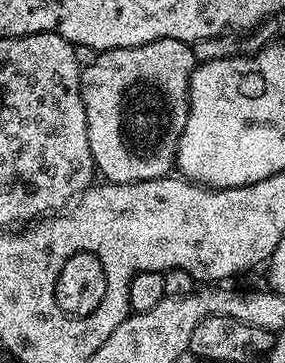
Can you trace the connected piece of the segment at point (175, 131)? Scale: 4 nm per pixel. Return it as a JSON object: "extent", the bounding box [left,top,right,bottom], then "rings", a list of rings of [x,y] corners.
{"extent":[80,39,198,183],"rings":[[[155,39],[146,45],[137,47],[119,47],[109,51],[101,51],[96,56],[94,65],[83,68],[80,72],[80,96],[82,105],[86,109],[86,133],[90,141],[90,153],[96,163],[96,170],[110,183],[137,183],[138,181],[154,181],[163,179],[173,174],[176,167],[176,150],[182,137],[182,129],[186,129],[186,117],[188,116],[188,90],[190,89],[190,77],[198,66],[198,55],[189,44],[173,39]]]}

